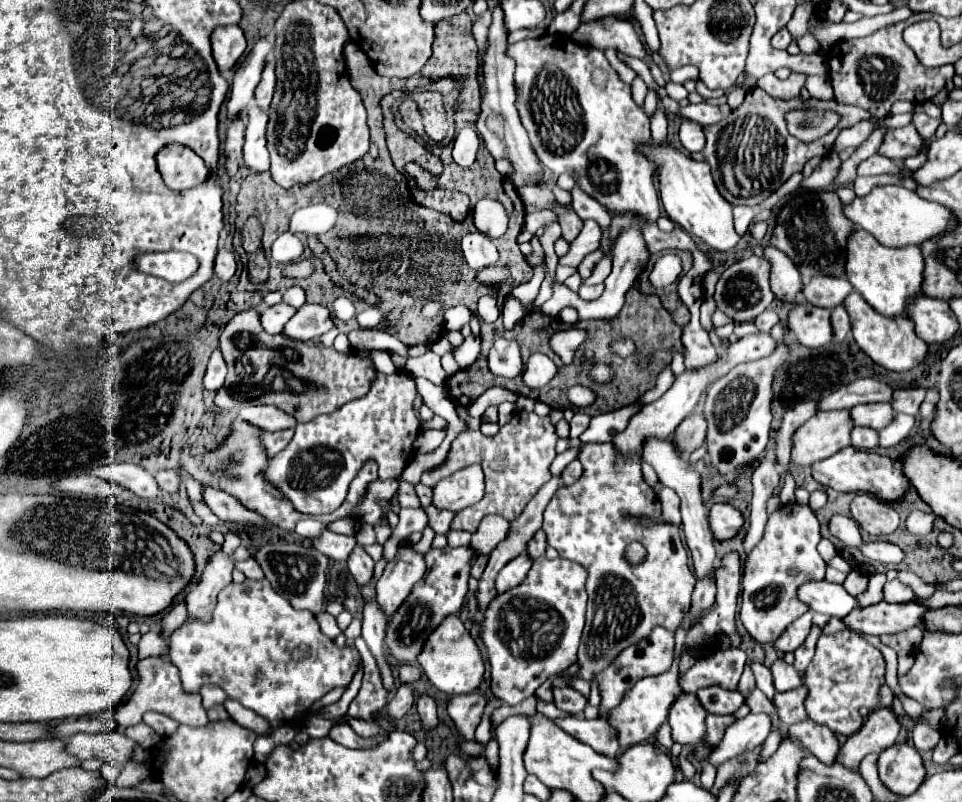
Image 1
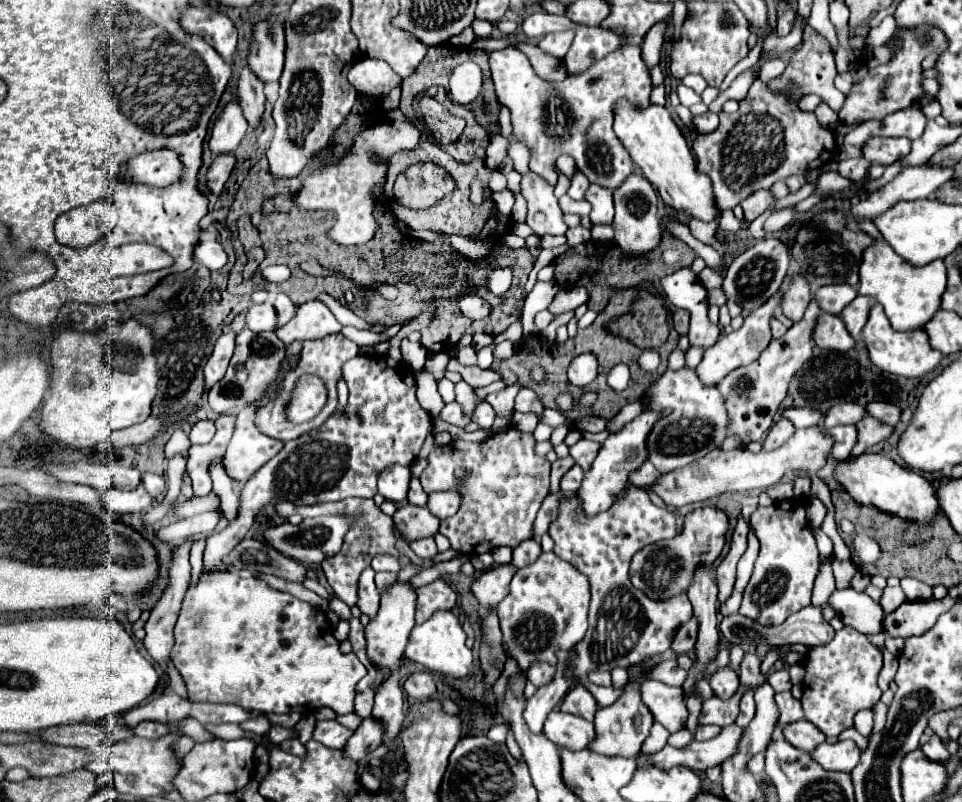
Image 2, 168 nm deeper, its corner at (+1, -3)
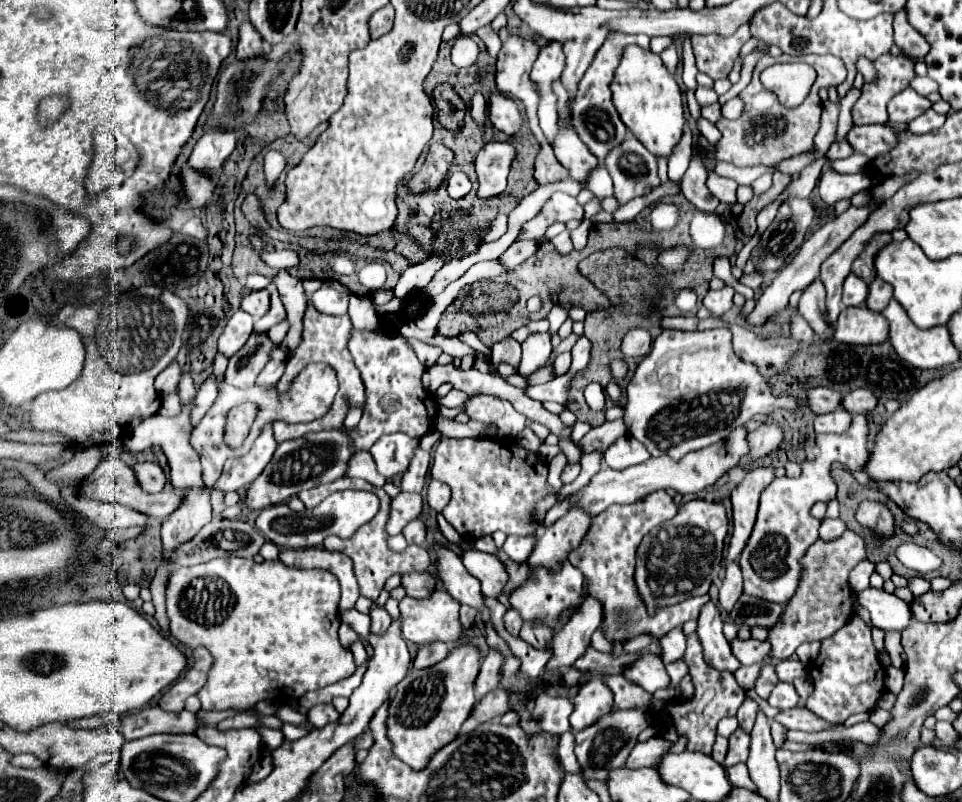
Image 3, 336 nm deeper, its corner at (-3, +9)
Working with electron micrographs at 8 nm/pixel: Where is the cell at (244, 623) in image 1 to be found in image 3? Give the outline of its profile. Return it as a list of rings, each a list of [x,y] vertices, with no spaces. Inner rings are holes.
[[[232,556],[232,558],[214,558],[210,562],[188,566],[188,568],[178,568],[176,572],[172,572],[170,578],[168,578],[168,584],[166,584],[166,614],[170,618],[170,632],[172,632],[174,638],[178,638],[180,642],[184,642],[190,648],[206,646],[214,656],[212,670],[208,672],[208,682],[206,682],[204,690],[200,690],[200,694],[198,694],[198,698],[202,702],[202,710],[206,710],[206,712],[210,712],[210,710],[238,710],[238,712],[244,712],[248,708],[254,708],[258,700],[268,698],[268,694],[274,688],[302,684],[302,688],[306,688],[306,690],[320,690],[324,686],[336,684],[336,682],[352,676],[354,670],[356,670],[352,652],[344,650],[338,642],[338,628],[340,628],[338,602],[340,602],[340,584],[338,584],[338,578],[332,572],[320,570],[320,568],[290,568],[282,560],[254,562],[254,560],[248,560],[248,558]]]

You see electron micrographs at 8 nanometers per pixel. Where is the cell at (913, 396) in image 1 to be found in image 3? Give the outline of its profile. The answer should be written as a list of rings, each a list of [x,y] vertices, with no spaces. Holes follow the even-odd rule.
[[[852,390],[842,398],[842,408],[850,414],[866,414],[872,412],[878,404],[878,398],[868,390]]]

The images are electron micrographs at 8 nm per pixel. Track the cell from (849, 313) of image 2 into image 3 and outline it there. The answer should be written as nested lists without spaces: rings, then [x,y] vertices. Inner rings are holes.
[[[876,278],[876,280],[870,284],[870,292],[868,292],[868,302],[866,302],[866,306],[868,306],[870,310],[882,312],[882,310],[888,306],[888,302],[892,300],[892,296],[894,296],[892,286],[890,286],[888,282],[884,282],[882,278]]]

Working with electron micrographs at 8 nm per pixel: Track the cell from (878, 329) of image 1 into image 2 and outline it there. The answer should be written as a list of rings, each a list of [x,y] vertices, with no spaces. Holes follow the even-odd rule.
[[[874,302],[870,308],[870,316],[862,330],[862,338],[864,338],[872,364],[876,364],[882,372],[888,372],[888,374],[896,374],[896,376],[904,376],[904,378],[918,378],[918,376],[924,376],[930,370],[934,370],[942,358],[940,352],[930,348],[928,336],[924,330],[910,330],[910,332],[894,330],[878,302]]]

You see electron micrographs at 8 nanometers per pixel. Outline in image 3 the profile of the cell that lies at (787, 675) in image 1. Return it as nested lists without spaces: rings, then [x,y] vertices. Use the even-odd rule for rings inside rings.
[[[788,658],[788,660],[784,660],[784,662],[780,662],[780,664],[776,666],[776,674],[778,674],[778,678],[780,678],[782,682],[792,682],[794,678],[804,676],[804,674],[806,674],[806,668],[804,668],[804,664],[802,664],[800,660]]]

